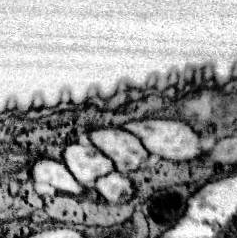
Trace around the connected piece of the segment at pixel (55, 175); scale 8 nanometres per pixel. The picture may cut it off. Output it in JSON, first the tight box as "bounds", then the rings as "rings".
{"bounds":[29,157,85,195],"rings":[[[37,157],[29,175],[35,183],[49,183],[61,193],[81,195],[85,191],[85,187],[81,187],[81,183],[69,173],[69,169],[65,169],[65,163],[49,157]]]}

